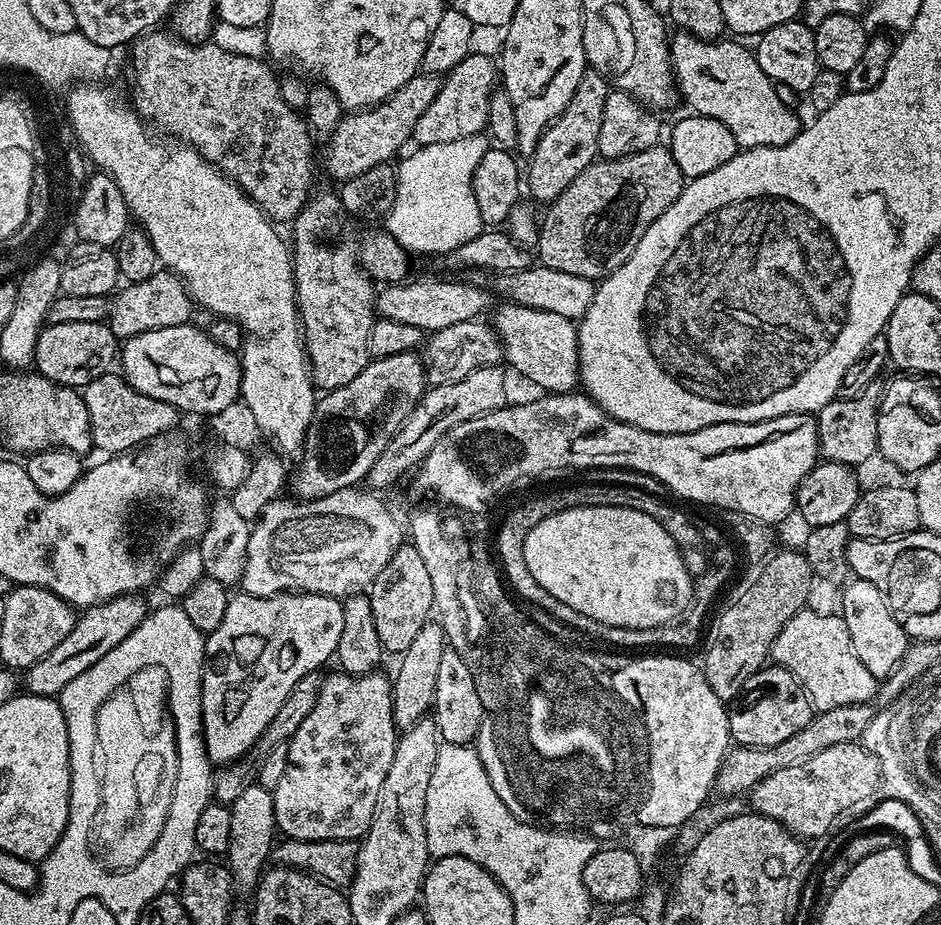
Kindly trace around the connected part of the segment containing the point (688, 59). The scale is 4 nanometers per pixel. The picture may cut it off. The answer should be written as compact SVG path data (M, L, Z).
M677 31L671 37L672 69L674 80L678 85L678 92L684 95L691 111L698 116L714 118L734 134L737 145L741 149L750 148L781 148L791 142L800 133L802 121L795 116L793 109L782 104L776 93L776 85L770 77L762 74L762 66L758 66L755 51L748 48L747 43L736 38L721 38L719 40L703 40L691 36L689 32Z

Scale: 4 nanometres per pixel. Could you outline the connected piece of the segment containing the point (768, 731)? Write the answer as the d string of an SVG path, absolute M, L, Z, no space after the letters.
M765 666L756 673L754 684L760 687L760 693L749 704L736 709L733 707L728 713L728 734L739 747L778 746L778 742L794 738L802 726L811 722L814 715L812 700L788 669Z

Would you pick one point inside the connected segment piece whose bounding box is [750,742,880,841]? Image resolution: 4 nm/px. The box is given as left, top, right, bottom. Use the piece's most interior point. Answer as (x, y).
(804, 799)

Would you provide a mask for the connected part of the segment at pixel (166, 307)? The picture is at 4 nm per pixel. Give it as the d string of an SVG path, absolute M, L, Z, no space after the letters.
M159 269L146 280L125 285L109 305L107 324L118 340L145 333L147 330L165 329L189 323L194 302L183 281L167 269Z

